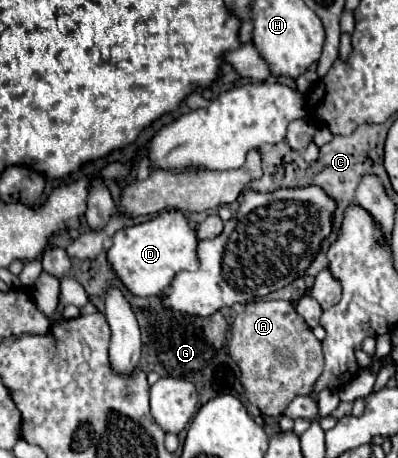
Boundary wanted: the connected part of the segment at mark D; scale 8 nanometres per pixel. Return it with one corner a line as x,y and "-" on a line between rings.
164,211
158,217
126,227
114,235
114,245
108,251
108,261
112,263
114,271
122,279
122,283
130,289
132,295
150,297
162,295
164,289
170,287
176,273
188,269
196,271
200,261
196,255
198,237
196,231
190,227
188,219
182,211

